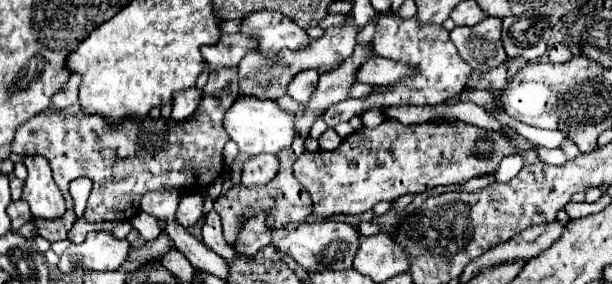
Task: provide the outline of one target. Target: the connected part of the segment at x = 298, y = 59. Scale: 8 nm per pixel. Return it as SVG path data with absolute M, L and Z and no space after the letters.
M349 17L347 25L343 29L337 29L337 27L327 29L321 39L311 41L311 45L305 47L305 49L299 49L299 51L281 49L275 57L265 57L259 49L251 51L239 63L239 95L255 95L257 99L279 99L279 97L283 97L287 93L287 85L291 83L291 79L297 73L307 71L307 69L315 69L317 73L337 69L353 53L355 35L357 35L357 29L355 29L355 25Z

